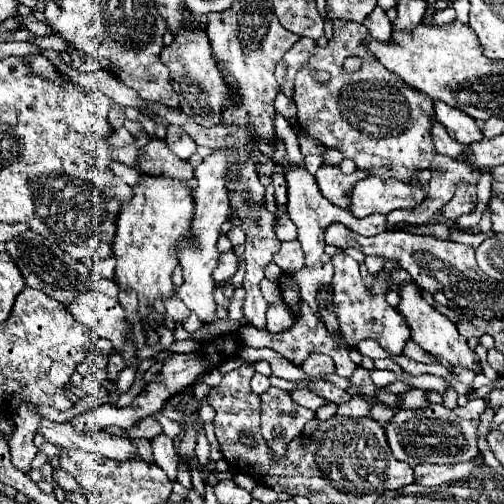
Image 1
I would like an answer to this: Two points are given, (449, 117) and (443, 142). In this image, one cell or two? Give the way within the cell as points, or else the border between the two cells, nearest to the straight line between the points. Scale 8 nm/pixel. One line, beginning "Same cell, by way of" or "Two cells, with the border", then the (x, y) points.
Two cells, with the border (433, 114), (436, 114), (437, 122), (440, 122), (441, 126), (448, 130), (452, 139), (467, 144)

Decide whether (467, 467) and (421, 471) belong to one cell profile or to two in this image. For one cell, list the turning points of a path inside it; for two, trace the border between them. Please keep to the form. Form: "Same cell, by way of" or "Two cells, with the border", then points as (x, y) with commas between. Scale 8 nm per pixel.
Same cell, by way of (444, 475)

